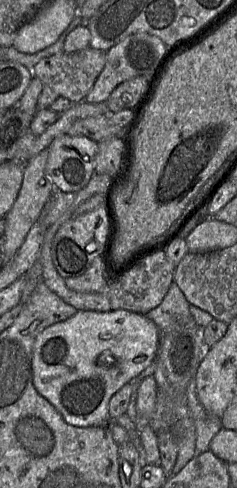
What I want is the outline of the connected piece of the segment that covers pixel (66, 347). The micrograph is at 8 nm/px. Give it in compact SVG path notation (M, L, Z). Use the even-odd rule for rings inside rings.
M78 310L72 317L45 328L33 345L33 384L61 414L67 424L76 427L106 426L110 419L108 406L111 397L131 382L156 359L159 349L158 326L144 314L127 310ZM114 357L112 365L99 363L102 358Z

